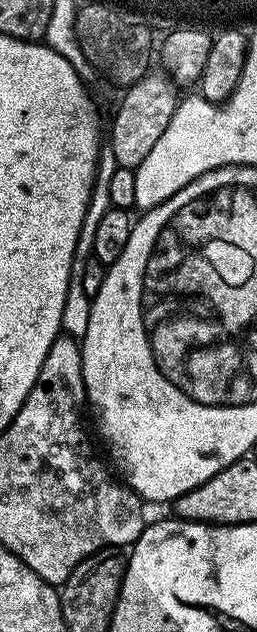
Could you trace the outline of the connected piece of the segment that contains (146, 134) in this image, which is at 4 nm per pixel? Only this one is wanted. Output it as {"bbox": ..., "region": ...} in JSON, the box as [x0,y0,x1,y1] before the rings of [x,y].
{"bbox":[110,77,177,171],"region":[[[144,77],[123,92],[124,100],[121,101],[120,108],[112,119],[110,154],[116,167],[135,171],[142,165],[142,161],[146,161],[146,156],[150,153],[150,149],[154,149],[158,137],[166,133],[166,125],[172,120],[177,100],[167,95],[169,84],[164,83],[155,83],[150,77]]]}

